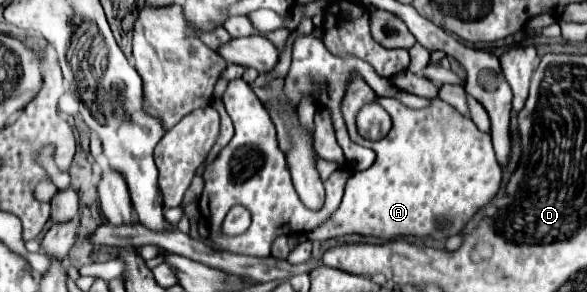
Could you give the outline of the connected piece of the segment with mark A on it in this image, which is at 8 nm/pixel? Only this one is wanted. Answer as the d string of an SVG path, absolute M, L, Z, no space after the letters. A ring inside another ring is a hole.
M355 73L351 77L353 79L347 83L349 89L345 89L343 95L341 113L349 137L357 145L371 147L377 157L369 169L349 177L339 209L331 215L329 223L307 233L309 239L325 241L349 233L381 239L447 239L459 235L469 219L473 219L473 215L485 207L501 187L502 168L495 161L491 135L479 131L469 117L463 117L441 99L433 99L425 109L409 109L395 97L383 97L377 101L391 115L393 127L381 141L367 141L357 133L355 115L363 103L375 101L375 93L367 87L363 77ZM437 219L449 219L451 227L439 231L435 227Z

